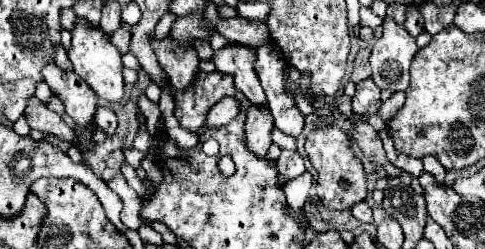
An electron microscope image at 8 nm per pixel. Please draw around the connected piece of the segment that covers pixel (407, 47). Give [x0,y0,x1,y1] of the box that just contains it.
[371,19,419,93]

